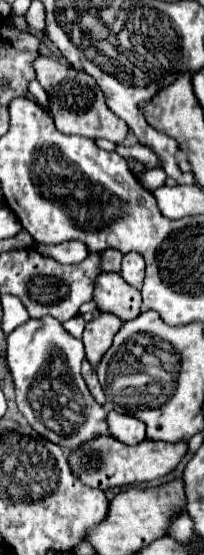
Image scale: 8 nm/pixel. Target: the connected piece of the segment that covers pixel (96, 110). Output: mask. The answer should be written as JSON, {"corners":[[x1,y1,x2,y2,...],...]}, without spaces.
{"corners":[[39,56,35,60,35,72,37,72,37,80,43,86,43,90,49,96,49,108,51,108,51,116,55,120,55,126,63,132,63,134,77,134,77,136,85,136,85,138,105,138,111,142,121,142,127,134,127,124,123,120,117,118,117,114,113,114,103,98,103,92,99,90,97,82,81,72,75,70,73,66,67,66,55,58,49,56]]}

